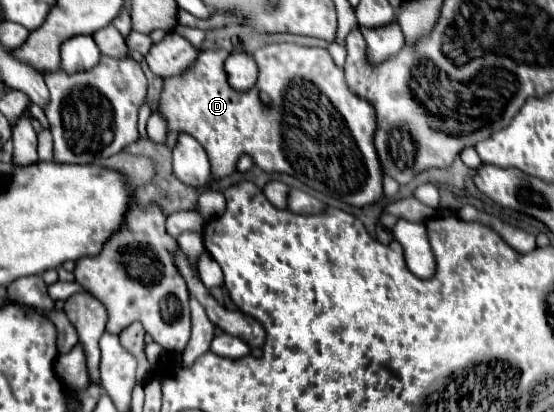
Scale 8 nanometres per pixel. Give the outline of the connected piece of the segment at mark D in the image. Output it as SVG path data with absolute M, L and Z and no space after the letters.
M288 43L266 45L258 49L258 83L246 93L234 91L226 81L224 62L228 55L224 49L200 51L198 61L184 75L164 79L158 105L158 113L168 123L168 131L188 133L198 139L210 157L212 173L216 179L230 175L238 163L238 157L248 153L252 155L256 167L262 171L294 175L308 187L340 199L352 207L366 207L382 197L382 169L374 149L374 107L348 91L344 83L344 71L334 65L326 49Z

